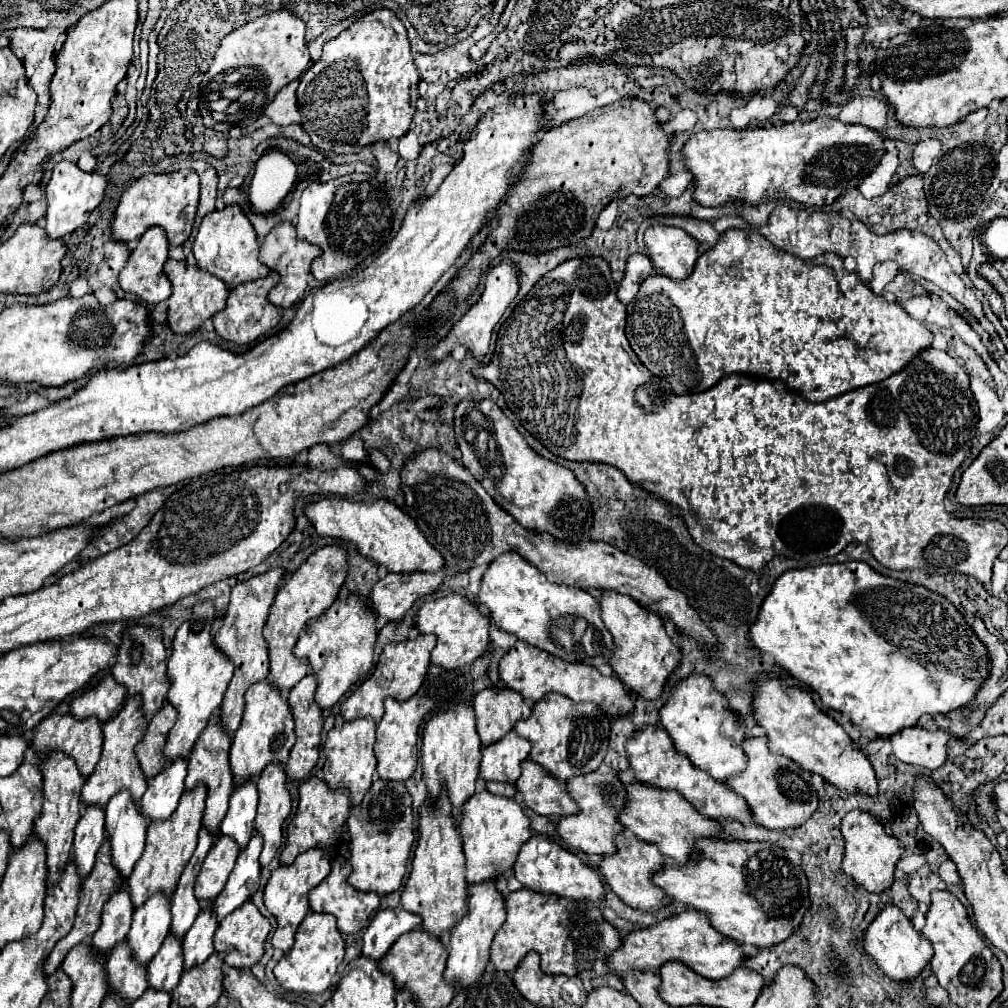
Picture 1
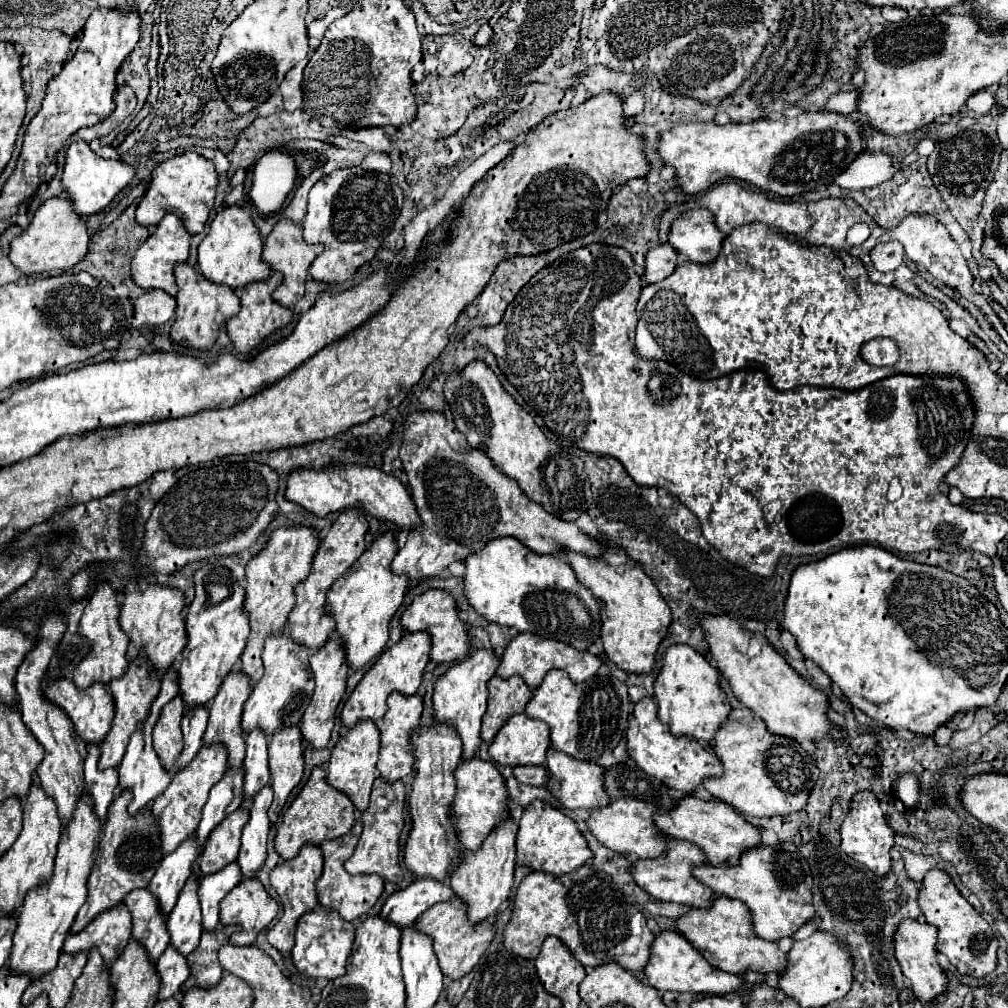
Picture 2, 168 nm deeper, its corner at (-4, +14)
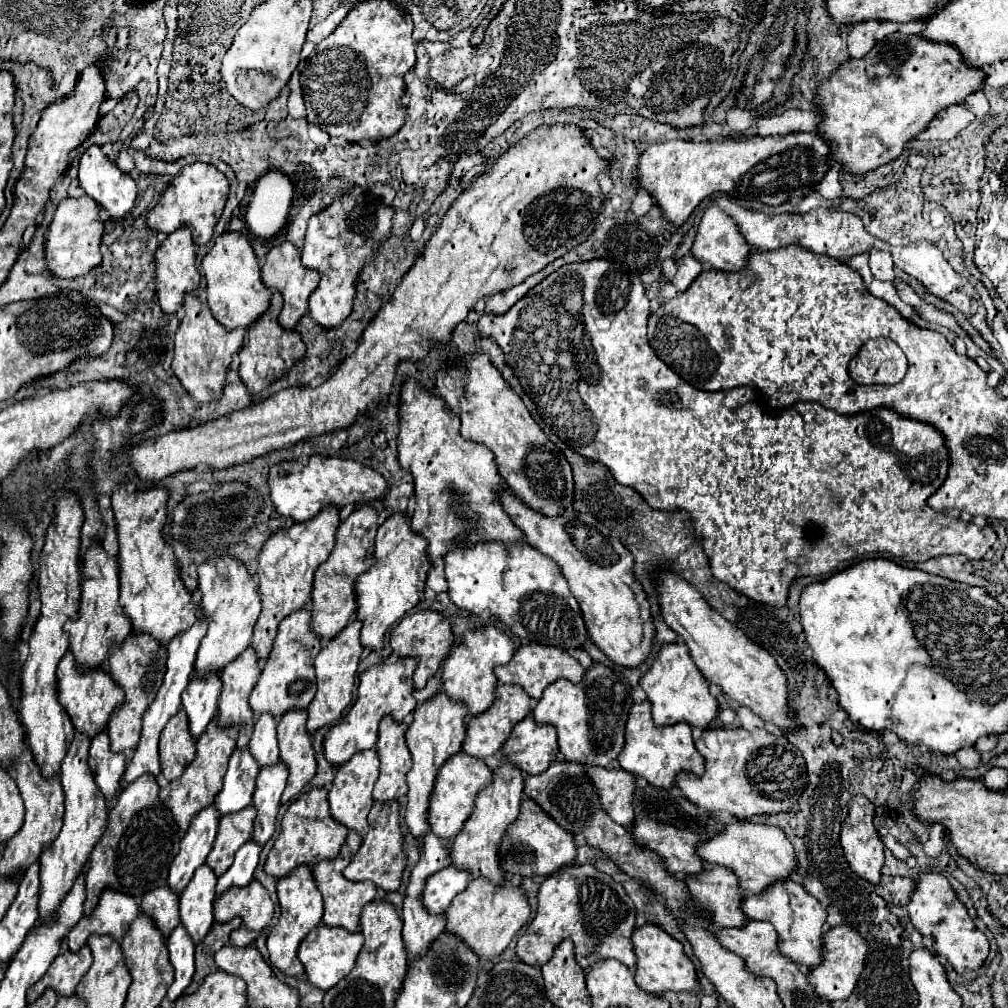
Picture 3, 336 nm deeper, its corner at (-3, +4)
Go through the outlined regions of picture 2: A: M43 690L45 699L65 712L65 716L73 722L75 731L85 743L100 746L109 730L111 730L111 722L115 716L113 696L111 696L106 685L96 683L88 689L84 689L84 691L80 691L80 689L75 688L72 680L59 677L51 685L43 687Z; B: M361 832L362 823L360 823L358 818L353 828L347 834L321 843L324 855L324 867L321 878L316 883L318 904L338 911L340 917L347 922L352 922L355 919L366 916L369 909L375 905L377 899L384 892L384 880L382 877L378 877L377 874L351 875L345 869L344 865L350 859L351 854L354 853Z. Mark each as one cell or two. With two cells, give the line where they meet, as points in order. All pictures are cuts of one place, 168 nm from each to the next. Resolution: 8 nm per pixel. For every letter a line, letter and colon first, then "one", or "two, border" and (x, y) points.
A: one
B: one

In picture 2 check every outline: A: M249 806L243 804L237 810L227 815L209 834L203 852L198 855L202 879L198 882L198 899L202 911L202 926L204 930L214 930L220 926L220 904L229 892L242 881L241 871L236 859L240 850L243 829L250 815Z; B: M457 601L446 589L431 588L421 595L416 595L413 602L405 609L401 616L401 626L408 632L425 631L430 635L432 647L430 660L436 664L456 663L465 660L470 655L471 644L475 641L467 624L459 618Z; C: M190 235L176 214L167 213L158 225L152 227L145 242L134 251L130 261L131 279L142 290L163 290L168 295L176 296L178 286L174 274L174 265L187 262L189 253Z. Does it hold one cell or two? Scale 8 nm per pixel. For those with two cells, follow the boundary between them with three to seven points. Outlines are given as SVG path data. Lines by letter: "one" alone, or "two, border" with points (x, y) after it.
A: two, border (235, 862), (230, 862), (219, 870), (202, 876)
B: one
C: one

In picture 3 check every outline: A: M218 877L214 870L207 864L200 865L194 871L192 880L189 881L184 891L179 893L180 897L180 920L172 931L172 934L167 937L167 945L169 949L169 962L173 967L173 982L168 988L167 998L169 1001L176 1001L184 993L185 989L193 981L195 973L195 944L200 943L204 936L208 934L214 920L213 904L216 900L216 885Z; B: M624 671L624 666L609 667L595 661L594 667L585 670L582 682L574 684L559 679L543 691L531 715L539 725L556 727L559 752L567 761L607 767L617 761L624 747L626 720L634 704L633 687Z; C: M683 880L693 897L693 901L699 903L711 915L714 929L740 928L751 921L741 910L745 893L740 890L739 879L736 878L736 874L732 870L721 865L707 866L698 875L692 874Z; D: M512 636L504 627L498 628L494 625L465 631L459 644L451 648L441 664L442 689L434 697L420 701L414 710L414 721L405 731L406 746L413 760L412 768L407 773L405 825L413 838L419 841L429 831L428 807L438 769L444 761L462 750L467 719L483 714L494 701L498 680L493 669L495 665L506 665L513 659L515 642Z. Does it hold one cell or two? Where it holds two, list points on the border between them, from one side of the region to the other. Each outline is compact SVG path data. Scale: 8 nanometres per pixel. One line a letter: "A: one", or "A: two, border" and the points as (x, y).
A: two, border (180, 925), (188, 933), (194, 944)
B: one
C: one
D: two, border (441, 689), (449, 697), (459, 701), (465, 707), (465, 713), (468, 717)

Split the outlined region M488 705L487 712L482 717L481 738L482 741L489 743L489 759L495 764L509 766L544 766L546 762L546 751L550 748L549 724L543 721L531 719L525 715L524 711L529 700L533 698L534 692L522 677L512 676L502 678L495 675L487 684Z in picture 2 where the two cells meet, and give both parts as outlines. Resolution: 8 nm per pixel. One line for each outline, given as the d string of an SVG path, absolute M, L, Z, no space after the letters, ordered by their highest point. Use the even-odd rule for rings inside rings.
M495 675L487 684L487 712L482 717L481 738L490 744L511 716L525 711L534 692L522 677Z
M518 713L510 717L497 732L488 746L489 759L495 764L509 766L544 766L546 751L551 746L549 724L543 721L531 719L525 713Z

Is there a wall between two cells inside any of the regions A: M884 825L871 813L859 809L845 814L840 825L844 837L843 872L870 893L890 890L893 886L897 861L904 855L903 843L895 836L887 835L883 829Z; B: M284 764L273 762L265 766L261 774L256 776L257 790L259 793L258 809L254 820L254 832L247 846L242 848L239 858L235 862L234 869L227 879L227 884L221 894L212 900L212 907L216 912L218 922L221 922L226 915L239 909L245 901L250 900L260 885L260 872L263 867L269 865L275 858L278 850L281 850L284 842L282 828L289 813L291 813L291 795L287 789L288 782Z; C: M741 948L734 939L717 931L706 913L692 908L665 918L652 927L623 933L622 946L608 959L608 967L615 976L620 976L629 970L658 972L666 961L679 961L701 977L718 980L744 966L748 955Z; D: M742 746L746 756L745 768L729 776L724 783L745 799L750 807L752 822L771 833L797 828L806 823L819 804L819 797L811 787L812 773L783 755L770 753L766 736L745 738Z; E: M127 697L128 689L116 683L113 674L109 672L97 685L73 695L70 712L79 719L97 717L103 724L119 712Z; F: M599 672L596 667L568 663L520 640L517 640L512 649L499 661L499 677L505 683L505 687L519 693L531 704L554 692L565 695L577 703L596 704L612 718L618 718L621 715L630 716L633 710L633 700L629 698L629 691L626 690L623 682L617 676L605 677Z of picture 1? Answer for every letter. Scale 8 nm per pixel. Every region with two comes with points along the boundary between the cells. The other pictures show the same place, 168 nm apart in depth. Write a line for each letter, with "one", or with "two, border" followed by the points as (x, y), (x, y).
A: one
B: two, border (255, 831), (263, 839), (259, 856), (259, 863), (262, 867)
C: one
D: one
E: one
F: one

